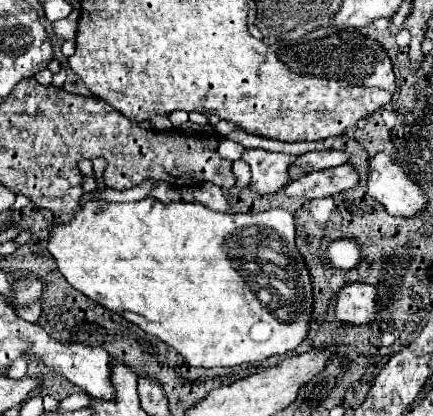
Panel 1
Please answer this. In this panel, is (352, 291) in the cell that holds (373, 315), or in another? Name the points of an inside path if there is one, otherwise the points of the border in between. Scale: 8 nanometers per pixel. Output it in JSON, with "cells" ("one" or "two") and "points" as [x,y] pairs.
{"cells":"one","points":[[364,303]]}

